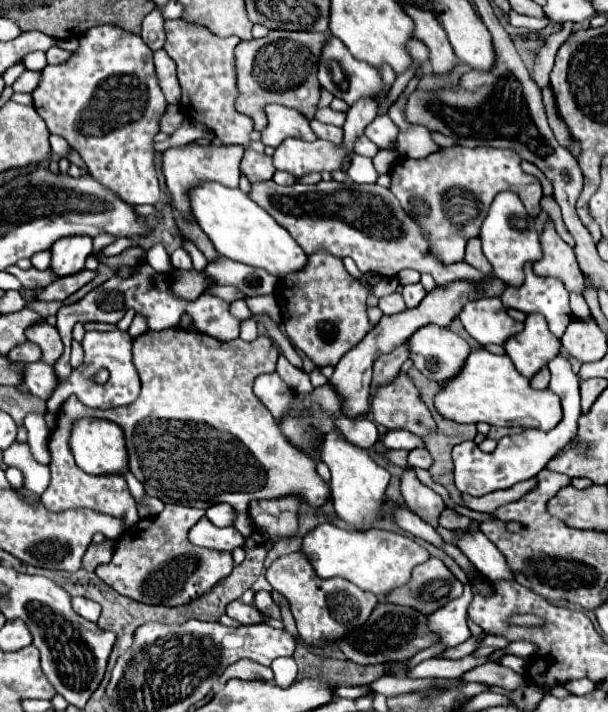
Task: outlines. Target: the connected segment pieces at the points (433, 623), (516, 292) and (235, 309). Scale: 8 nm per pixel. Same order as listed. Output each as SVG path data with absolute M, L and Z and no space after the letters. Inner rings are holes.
M464 584L464 594L460 598L450 600L444 608L428 616L430 630L440 634L440 642L444 644L444 648L458 646L472 636L466 622L466 610L472 602L472 596L472 586Z
M532 264L524 266L524 284L520 288L506 288L500 296L506 308L516 308L524 314L538 312L548 320L554 336L562 336L574 314L568 306L568 290L556 278L536 276Z
M234 300L234 302L230 304L230 310L232 310L232 314L234 314L238 320L246 320L246 318L252 316L252 312L248 310L248 306L246 306L244 300Z

